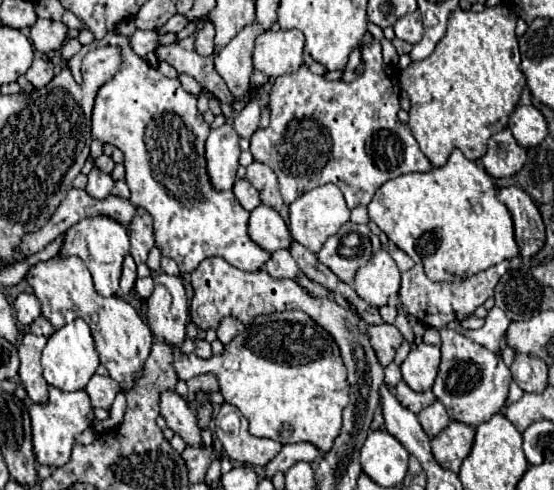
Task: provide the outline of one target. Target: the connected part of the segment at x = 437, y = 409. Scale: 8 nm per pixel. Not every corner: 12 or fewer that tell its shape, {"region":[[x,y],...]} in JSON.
{"region":[[440,400],[418,414],[430,438],[450,424]]}

